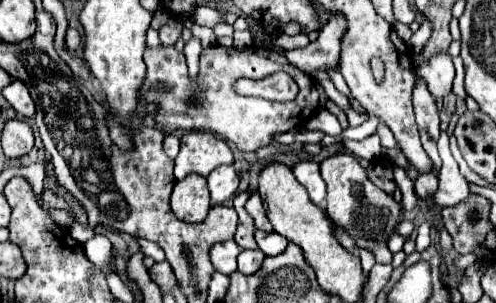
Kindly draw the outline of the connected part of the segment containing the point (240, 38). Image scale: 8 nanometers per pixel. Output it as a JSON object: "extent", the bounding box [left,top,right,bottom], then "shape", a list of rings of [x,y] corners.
{"extent":[233,30,253,51],"shape":[[[248,30],[234,31],[233,46],[236,49],[239,49],[240,51],[245,49],[245,47],[252,47],[253,46],[253,38],[252,38],[250,31],[248,31]]]}

